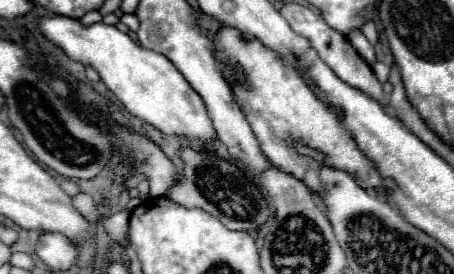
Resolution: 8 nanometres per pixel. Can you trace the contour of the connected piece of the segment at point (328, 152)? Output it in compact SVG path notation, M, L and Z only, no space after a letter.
M222 27L214 39L216 47L216 59L222 59L226 63L240 63L248 75L248 83L252 89L244 89L240 85L234 85L234 79L226 69L222 69L224 77L232 83L234 97L238 105L242 107L248 123L252 125L262 153L282 171L292 173L300 181L304 181L312 191L320 191L322 183L318 177L318 163L312 157L300 155L292 141L302 139L306 145L322 151L326 155L326 163L344 169L348 173L356 173L362 187L392 187L392 181L382 179L372 163L364 157L364 153L356 147L350 133L340 125L334 111L330 111L316 95L310 91L310 87L304 83L304 79L270 49L266 49L260 41L246 41L236 29Z

